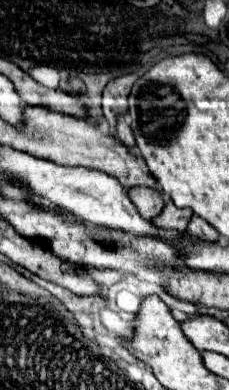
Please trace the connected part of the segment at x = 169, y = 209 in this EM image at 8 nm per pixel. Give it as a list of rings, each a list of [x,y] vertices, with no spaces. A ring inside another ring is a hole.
[[[166,202],[164,210],[156,218],[152,218],[150,222],[156,228],[184,232],[186,226],[188,226],[188,222],[190,222],[190,216],[192,216],[192,210],[188,210],[188,208],[176,208],[174,202]]]

